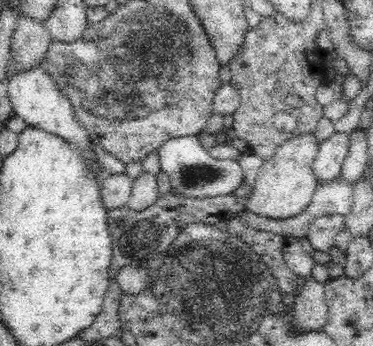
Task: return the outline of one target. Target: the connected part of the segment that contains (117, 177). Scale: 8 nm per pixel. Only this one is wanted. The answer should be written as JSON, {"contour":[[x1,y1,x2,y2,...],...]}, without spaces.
{"contour":[[124,172,120,174,105,174,100,179,100,198,106,210,119,209,126,206,130,199,134,179]]}

